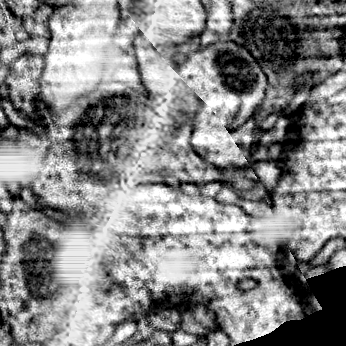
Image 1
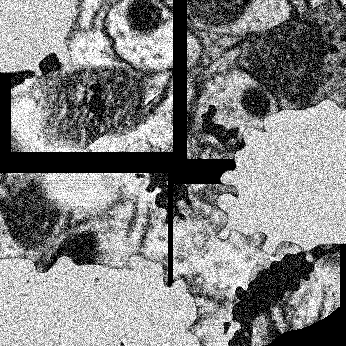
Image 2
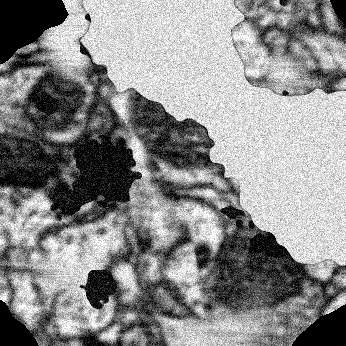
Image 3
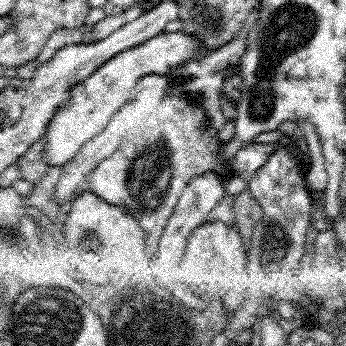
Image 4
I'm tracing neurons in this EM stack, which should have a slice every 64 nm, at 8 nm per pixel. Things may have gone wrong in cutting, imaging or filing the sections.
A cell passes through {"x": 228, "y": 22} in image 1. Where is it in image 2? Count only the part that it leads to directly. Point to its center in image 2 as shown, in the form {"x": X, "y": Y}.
{"x": 227, "y": 61}

